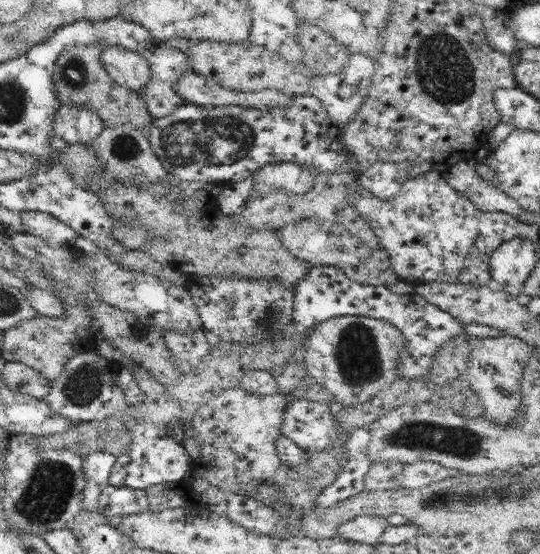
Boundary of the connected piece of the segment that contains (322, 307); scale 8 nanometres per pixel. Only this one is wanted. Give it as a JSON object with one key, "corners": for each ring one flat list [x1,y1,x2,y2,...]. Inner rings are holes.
{"corners":[[338,266,312,267,294,288,293,319,295,323,307,329,327,319,354,315,382,319,390,322,404,335,406,345,399,353,398,376,402,380,420,380,431,371,433,357,452,338,464,333,464,325,450,313,430,304,419,294,403,298,393,294,389,287,362,284,351,281]]}

